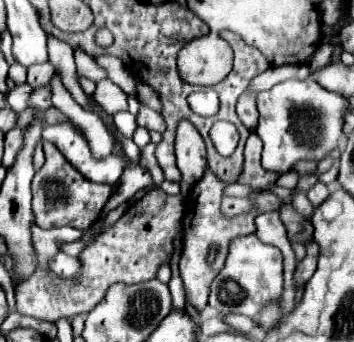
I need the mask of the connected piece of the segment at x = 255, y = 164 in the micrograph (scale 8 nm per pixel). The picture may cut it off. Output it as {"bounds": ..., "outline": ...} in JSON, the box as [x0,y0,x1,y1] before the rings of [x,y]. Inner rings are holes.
{"bounds":[238,133,278,189],"outline":[[[250,133],[248,141],[246,141],[246,149],[244,149],[244,171],[242,171],[238,183],[250,185],[252,189],[266,189],[276,183],[278,175],[262,169],[260,153],[262,153],[262,141],[256,133]]]}

